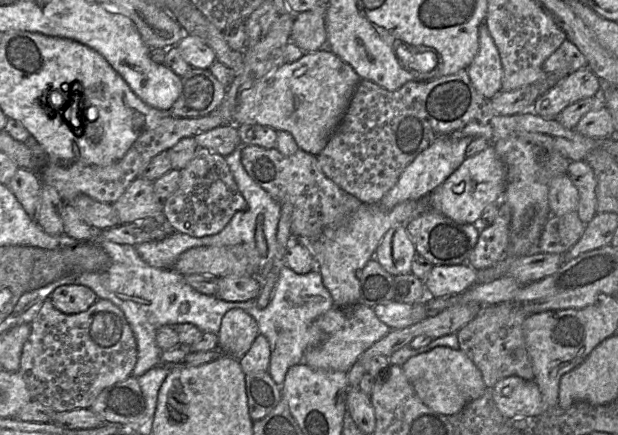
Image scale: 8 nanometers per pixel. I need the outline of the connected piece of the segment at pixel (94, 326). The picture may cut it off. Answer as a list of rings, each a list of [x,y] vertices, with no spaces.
[[[47,298],[31,322],[31,333],[24,343],[19,373],[23,377],[31,400],[36,400],[56,412],[90,408],[107,387],[128,378],[138,356],[134,333],[123,311],[108,299],[98,298],[86,311],[65,314]]]

